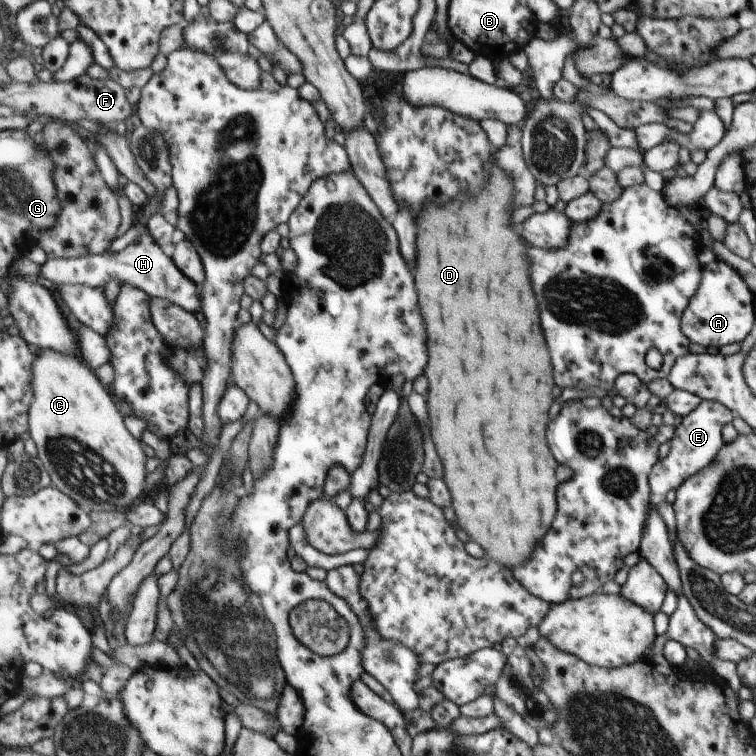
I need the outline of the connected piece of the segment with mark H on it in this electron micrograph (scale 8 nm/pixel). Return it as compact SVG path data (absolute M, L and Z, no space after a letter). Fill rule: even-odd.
M151 234L145 235L142 241L133 243L117 254L106 251L100 255L88 254L74 259L49 260L42 265L40 276L41 280L50 285L89 285L95 288L105 288L107 283L115 277L122 282L122 286L138 286L151 298L170 300L190 313L200 311L200 290L197 288L197 283L184 274L172 257L163 253Z

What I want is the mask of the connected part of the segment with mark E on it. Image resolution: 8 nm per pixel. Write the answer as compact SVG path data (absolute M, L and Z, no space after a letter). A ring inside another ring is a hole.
M701 401L697 408L682 417L681 423L675 427L674 435L669 441L668 454L653 465L651 475L648 477L653 494L665 495L669 490L679 488L693 474L709 466L723 446L719 430L731 418L733 414L729 412L728 407L717 401Z

